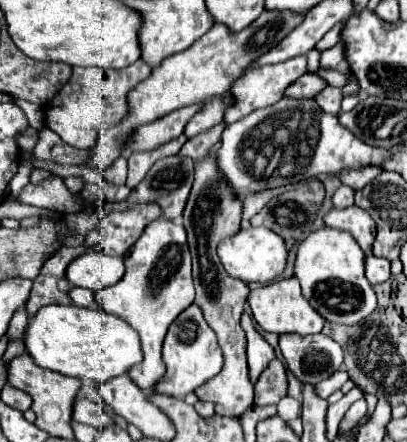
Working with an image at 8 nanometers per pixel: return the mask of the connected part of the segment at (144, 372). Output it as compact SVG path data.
M155 218L141 234L137 244L125 256L125 276L111 288L97 292L97 304L103 312L123 318L139 332L143 362L129 370L131 380L145 392L157 394L153 386L165 376L165 362L161 358L163 338L169 324L195 298L191 280L191 256L187 248L187 234L183 224L169 218Z

